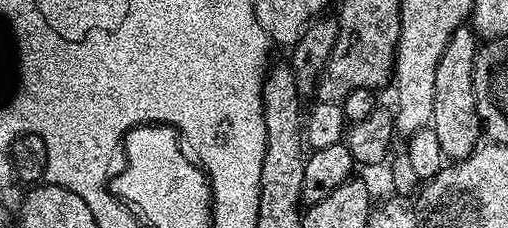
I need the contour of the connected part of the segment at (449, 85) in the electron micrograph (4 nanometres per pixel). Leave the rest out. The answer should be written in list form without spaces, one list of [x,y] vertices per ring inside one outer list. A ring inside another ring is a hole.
[[[472,25],[459,27],[447,42],[439,68],[435,68],[435,112],[431,128],[439,136],[446,159],[464,160],[477,149],[483,138],[479,112],[475,104],[475,56],[479,35]]]

